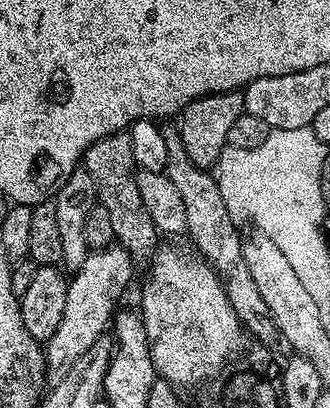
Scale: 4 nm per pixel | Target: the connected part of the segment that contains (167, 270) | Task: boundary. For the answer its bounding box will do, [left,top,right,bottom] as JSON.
[139,244,245,388]

